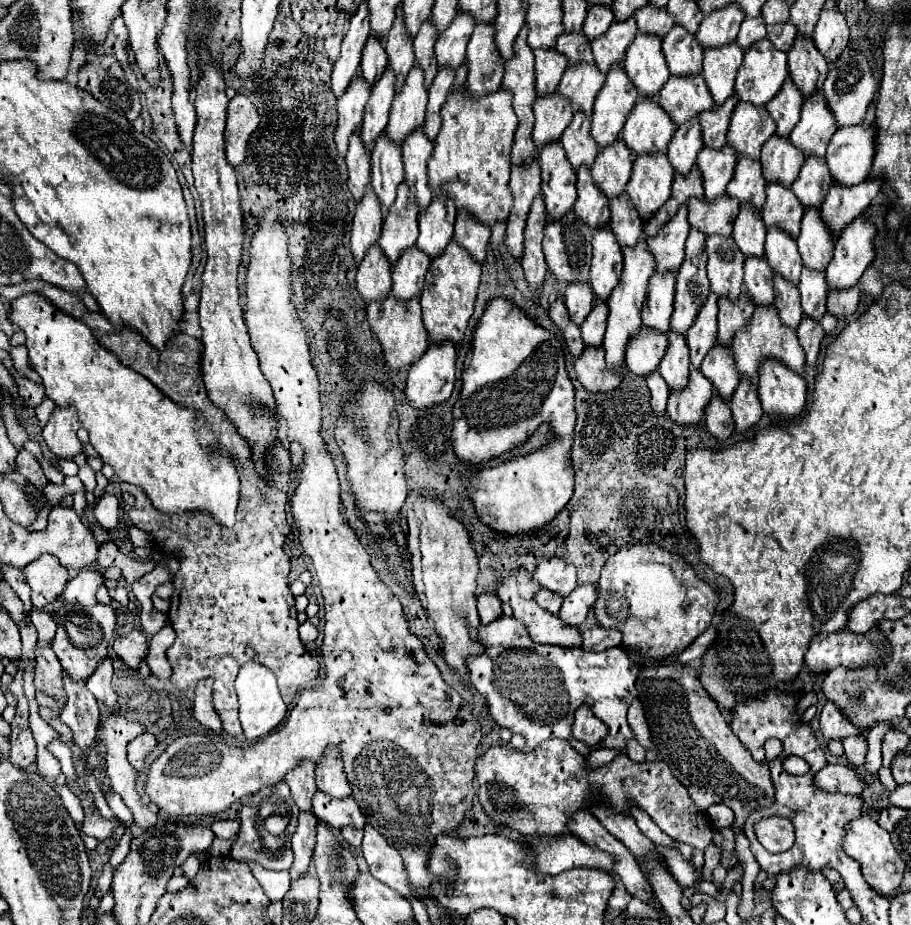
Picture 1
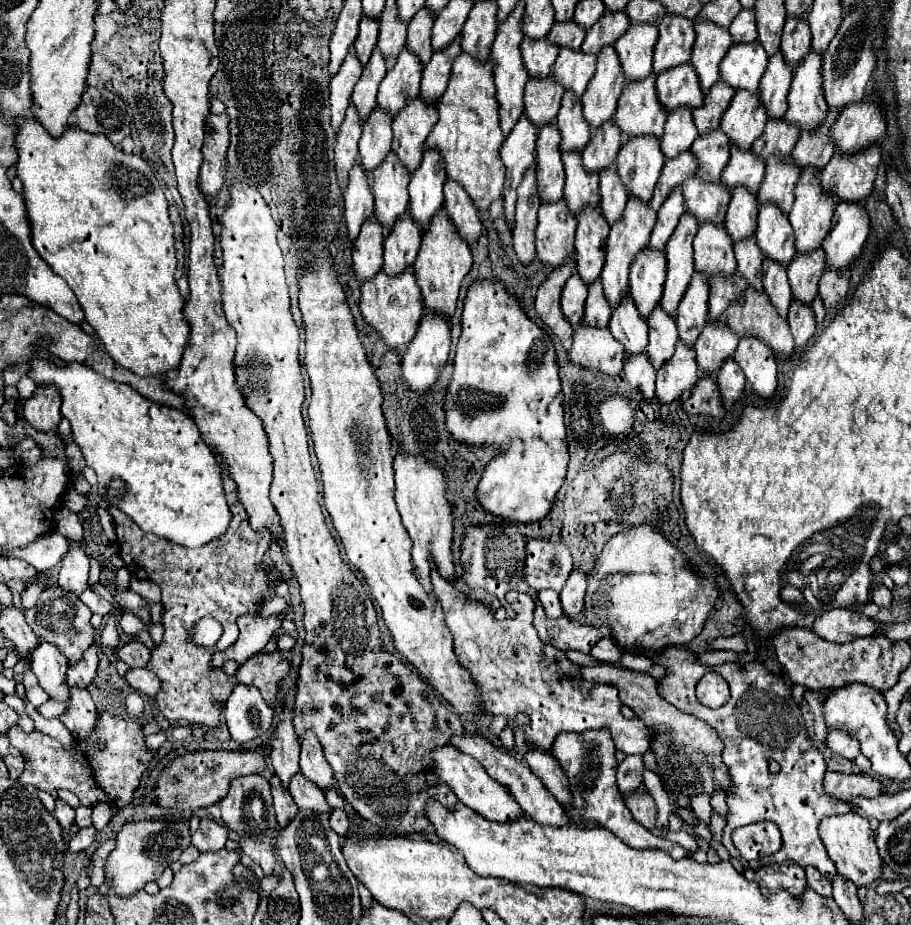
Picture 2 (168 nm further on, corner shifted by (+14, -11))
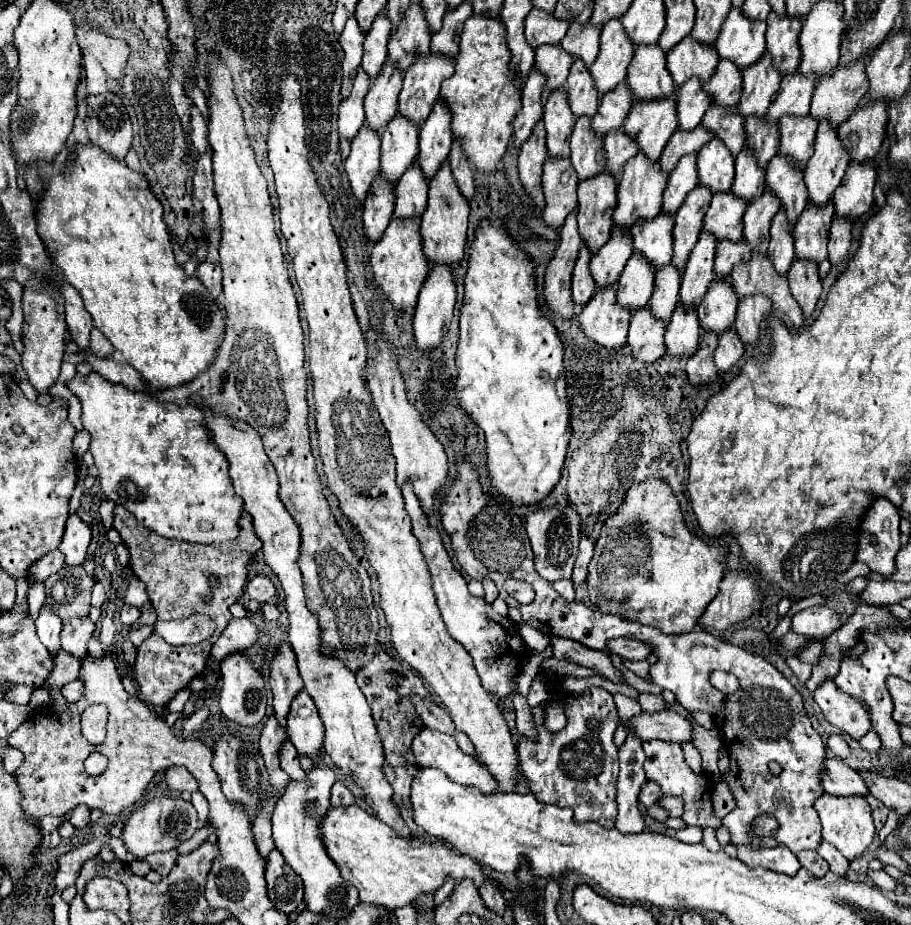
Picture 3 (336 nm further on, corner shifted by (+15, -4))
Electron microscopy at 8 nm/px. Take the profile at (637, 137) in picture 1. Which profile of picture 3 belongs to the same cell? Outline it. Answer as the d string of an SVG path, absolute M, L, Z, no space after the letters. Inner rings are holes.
M637 45L627 69L627 85L637 99L665 97L673 93L673 79L667 71L665 51L659 45Z

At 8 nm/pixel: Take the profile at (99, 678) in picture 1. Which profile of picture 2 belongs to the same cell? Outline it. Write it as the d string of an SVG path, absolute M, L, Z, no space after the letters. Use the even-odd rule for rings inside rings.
M92 646L86 650L86 654L76 666L68 668L68 684L76 688L88 688L96 678L96 668L98 668L98 654L96 646Z

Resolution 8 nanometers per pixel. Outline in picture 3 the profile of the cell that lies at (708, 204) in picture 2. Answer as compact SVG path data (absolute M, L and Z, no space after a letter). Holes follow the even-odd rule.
M715 137L697 155L699 183L707 185L713 193L729 191L735 177L733 161L735 157L731 155L731 151Z

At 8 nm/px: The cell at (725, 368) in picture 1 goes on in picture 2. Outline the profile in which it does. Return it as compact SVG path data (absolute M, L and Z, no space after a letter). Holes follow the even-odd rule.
M706 322L706 328L698 338L698 344L694 344L696 364L700 372L708 376L716 376L716 372L722 368L726 358L734 354L738 342L740 342L738 336L726 332L724 324Z

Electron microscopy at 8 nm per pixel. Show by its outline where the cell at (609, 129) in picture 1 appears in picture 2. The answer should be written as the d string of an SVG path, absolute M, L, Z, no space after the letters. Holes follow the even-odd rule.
M612 46L604 48L598 54L596 74L582 96L582 112L592 130L606 124L614 116L622 88L624 80L622 70L618 68L618 56L614 56Z

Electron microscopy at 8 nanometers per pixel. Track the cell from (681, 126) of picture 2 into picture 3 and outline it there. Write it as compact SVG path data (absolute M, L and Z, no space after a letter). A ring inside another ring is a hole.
M691 77L689 81L685 81L685 85L679 87L677 95L679 95L679 99L677 99L679 127L695 129L701 123L709 105L713 103L713 97L703 89L701 79L697 79L697 77Z

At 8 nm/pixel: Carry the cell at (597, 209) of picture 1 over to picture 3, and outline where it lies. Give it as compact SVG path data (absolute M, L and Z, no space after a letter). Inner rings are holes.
M579 117L571 133L571 163L579 175L579 181L605 171L603 135L597 135L591 129L589 117Z

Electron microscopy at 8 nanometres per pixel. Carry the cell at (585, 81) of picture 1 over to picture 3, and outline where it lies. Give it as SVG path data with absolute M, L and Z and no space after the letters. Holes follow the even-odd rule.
M591 21L587 23L577 23L569 27L565 39L561 41L561 47L573 53L573 57L583 59L587 65L593 65L597 53L599 53L599 33L603 25L595 25Z

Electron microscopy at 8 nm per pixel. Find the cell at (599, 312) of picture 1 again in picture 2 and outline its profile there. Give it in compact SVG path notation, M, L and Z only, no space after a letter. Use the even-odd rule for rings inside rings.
M596 280L594 284L588 286L588 298L586 298L586 310L584 310L582 324L604 328L604 326L608 326L610 316L612 316L610 306L606 304L606 298L602 296L602 286Z

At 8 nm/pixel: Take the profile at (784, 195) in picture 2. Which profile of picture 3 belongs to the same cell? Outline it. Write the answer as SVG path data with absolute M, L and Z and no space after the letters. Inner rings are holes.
M811 115L781 117L779 153L793 157L801 167L805 167L805 161L809 161L809 157L813 155L813 141L815 141L817 125L819 125L819 121L813 119Z

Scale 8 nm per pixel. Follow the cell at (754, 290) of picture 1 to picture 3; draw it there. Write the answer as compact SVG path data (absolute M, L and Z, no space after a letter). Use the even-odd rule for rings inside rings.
M765 187L765 191L753 199L745 211L743 223L743 239L749 241L751 249L759 251L759 253L767 253L767 243L769 243L769 227L771 227L771 219L773 215L779 211L781 201L769 193L769 189Z

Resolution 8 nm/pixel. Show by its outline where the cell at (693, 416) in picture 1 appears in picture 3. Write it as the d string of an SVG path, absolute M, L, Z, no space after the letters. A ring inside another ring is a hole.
M677 303L677 309L673 311L673 317L665 331L667 353L677 357L691 357L693 351L697 351L699 331L701 327L693 305Z

